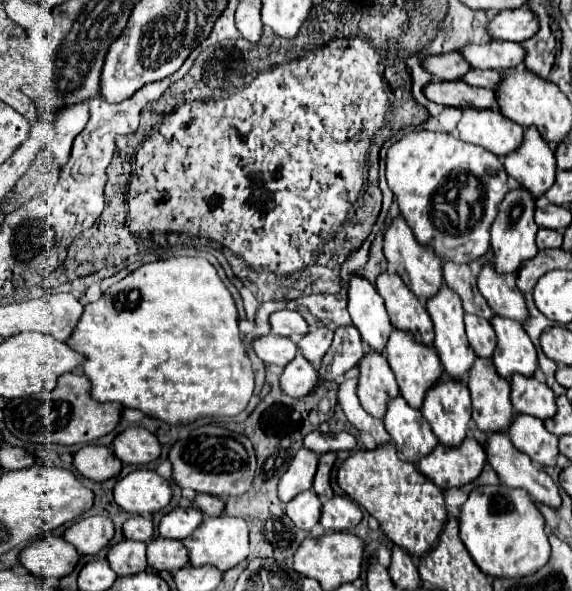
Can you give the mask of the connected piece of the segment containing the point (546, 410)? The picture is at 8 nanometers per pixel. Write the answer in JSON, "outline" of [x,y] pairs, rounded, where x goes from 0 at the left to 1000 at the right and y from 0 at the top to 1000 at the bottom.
{"outline":[[[916,635],[895,638],[895,685],[909,702],[930,702],[941,709],[962,709],[972,702],[972,672],[955,648],[941,641],[916,641]]]}

